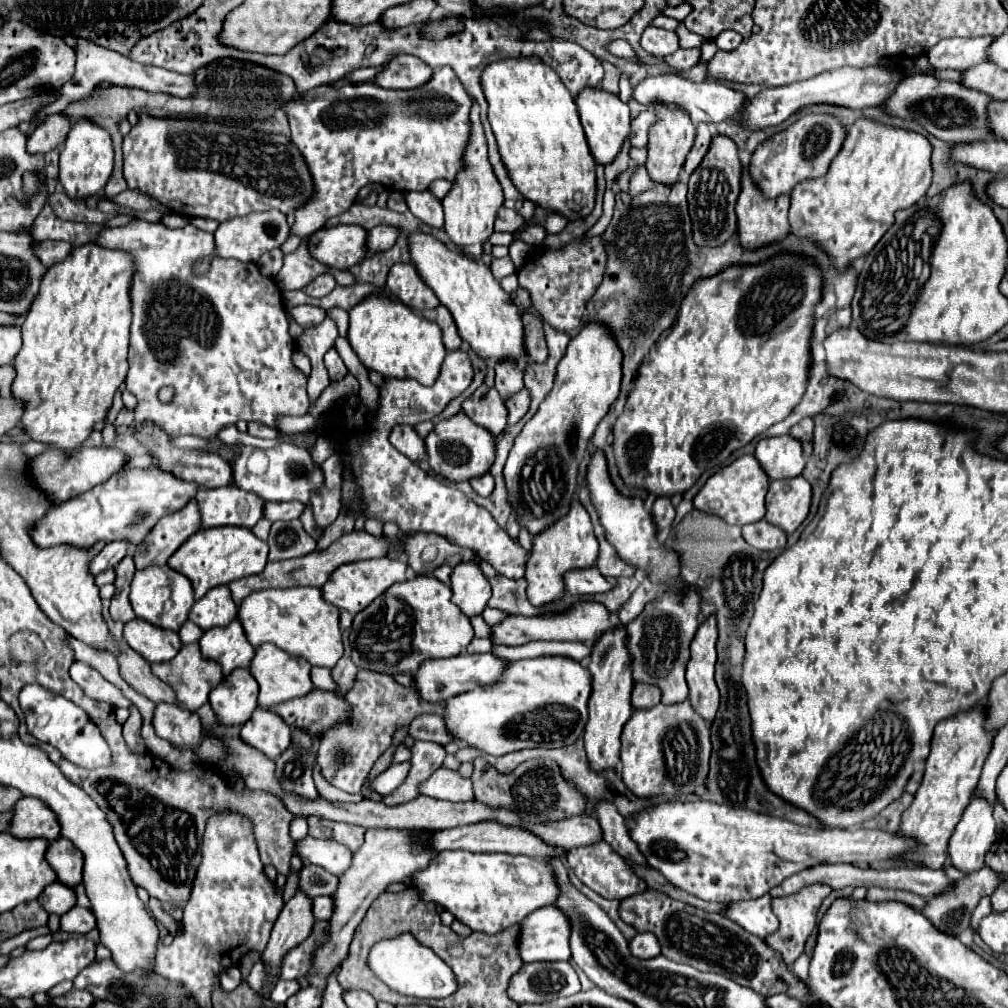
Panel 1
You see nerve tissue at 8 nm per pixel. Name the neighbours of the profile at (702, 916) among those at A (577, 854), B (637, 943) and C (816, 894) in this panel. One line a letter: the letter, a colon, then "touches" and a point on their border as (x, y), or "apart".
A: touches (633, 894)
B: touches (656, 938)
C: touches (778, 952)

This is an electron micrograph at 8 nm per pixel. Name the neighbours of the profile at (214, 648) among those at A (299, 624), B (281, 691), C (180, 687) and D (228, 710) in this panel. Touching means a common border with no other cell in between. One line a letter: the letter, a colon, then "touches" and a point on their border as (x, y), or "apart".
A: touches (245, 634)
B: touches (251, 659)
C: touches (210, 661)
D: touches (235, 670)

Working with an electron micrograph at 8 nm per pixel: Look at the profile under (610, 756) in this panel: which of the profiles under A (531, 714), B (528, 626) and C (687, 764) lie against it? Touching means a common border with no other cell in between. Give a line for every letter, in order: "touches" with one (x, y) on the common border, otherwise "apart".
A: touches (589, 696)
B: touches (603, 635)
C: touches (620, 735)

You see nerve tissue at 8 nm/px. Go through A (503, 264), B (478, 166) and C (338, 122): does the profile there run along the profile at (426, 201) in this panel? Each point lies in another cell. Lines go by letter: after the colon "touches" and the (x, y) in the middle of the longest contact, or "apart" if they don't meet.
A: apart
B: touches (443, 213)
C: touches (415, 191)

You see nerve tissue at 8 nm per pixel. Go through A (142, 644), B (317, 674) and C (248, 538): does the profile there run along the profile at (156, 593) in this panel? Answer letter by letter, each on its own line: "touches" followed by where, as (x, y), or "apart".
A: touches (156, 626)
B: apart
C: touches (186, 576)

